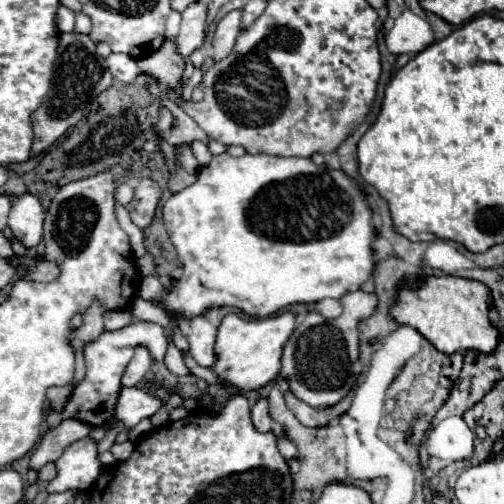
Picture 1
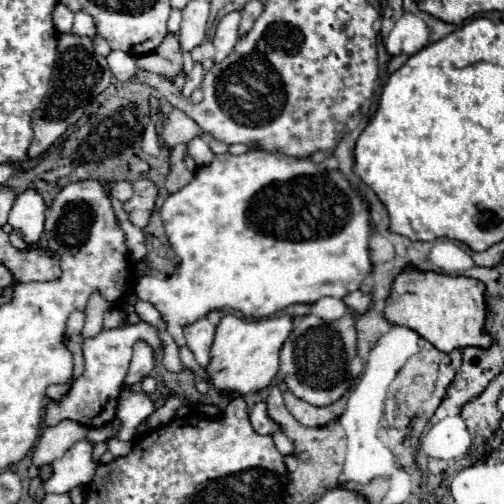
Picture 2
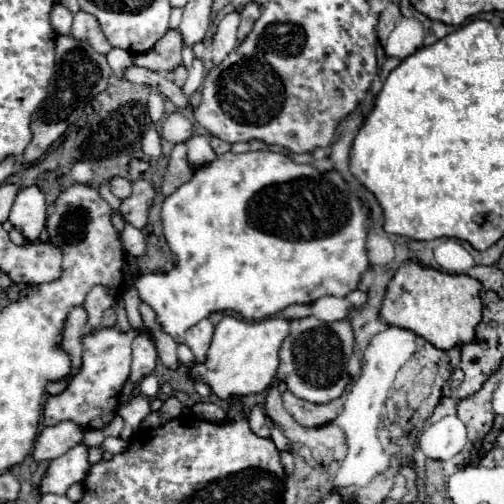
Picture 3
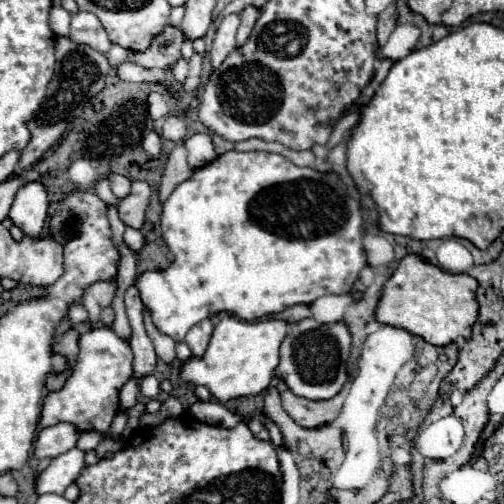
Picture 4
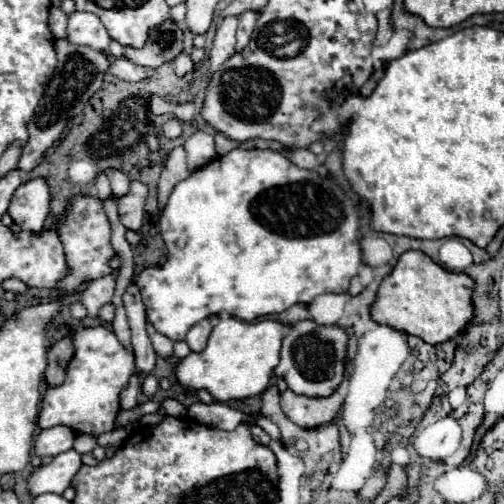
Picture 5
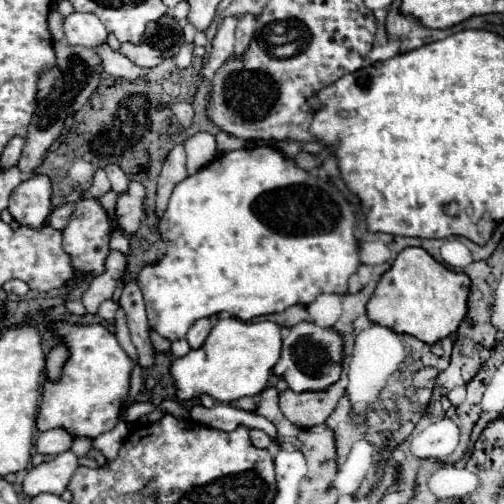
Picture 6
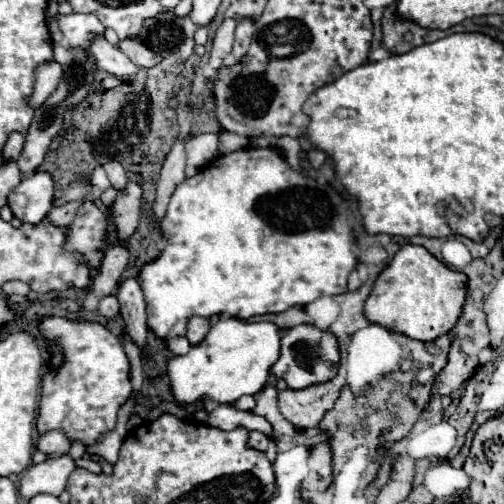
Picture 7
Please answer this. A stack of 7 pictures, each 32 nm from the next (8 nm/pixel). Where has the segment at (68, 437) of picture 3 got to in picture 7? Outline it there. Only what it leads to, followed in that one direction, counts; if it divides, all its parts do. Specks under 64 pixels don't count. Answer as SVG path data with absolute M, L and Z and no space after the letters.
M48 432L48 434L40 436L38 450L46 452L46 454L64 454L70 450L70 442L62 432Z

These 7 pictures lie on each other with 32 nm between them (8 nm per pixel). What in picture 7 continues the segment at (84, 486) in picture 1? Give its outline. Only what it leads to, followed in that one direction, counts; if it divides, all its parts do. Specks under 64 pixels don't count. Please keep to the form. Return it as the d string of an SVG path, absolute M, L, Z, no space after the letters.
M70 456L50 458L40 464L32 464L20 480L20 496L30 500L36 494L60 496L70 472L74 470L74 460Z

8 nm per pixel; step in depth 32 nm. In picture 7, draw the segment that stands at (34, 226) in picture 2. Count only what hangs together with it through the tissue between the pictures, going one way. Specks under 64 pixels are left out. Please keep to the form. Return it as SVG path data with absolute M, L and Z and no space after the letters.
M36 170L32 176L26 176L8 196L8 206L14 216L22 222L38 224L48 210L52 208L54 198L54 180L48 172Z

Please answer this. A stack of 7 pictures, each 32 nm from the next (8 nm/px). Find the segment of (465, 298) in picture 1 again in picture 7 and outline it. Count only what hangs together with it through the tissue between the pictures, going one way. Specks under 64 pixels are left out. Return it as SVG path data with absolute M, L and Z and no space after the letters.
M404 244L378 274L374 288L364 302L364 316L390 332L430 342L446 334L458 320L466 298L468 278L436 260L424 246Z

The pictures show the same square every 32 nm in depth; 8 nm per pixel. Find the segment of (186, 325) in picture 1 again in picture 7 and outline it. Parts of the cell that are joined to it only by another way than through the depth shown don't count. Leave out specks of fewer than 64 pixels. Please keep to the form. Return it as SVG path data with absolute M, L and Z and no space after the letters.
M194 316L190 322L188 322L188 328L186 328L186 338L190 340L190 344L198 344L210 330L210 320L208 318L200 318L200 316Z

